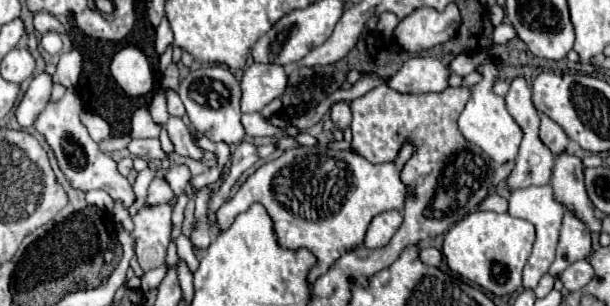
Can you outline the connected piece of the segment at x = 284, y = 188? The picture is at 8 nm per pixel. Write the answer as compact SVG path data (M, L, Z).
M406 143L398 161L374 165L356 153L334 151L324 145L288 149L278 159L260 165L242 183L238 193L222 203L216 211L216 227L218 231L226 231L234 217L248 211L250 205L264 205L272 219L278 245L290 251L308 249L316 257L316 265L306 277L314 283L338 257L342 257L342 253L362 247L366 229L374 215L390 209L402 211L406 185L400 181L400 171L412 153L414 147Z

